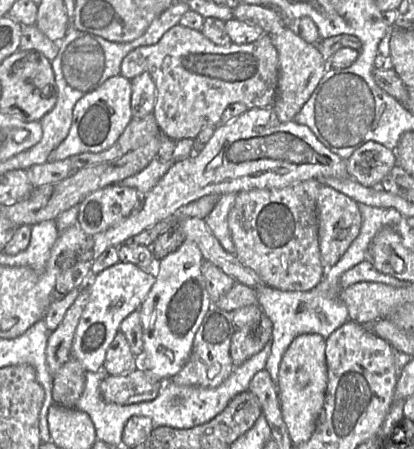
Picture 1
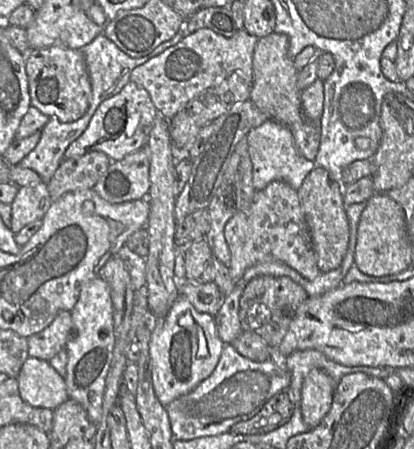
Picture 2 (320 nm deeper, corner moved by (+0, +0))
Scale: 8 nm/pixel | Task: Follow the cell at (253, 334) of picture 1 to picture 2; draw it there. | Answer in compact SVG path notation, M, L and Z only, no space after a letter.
M268 275L257 276L244 284L240 298L239 320L242 331L249 331L261 336L271 347L276 348L285 337L291 316L286 315L284 305L298 307L307 299L305 289L289 277L273 277Z

